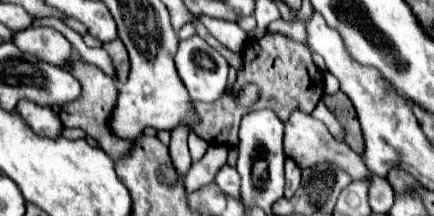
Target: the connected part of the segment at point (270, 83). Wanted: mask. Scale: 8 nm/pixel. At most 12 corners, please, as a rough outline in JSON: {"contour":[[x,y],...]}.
{"contour":[[286,33],[246,41],[236,93],[260,87],[250,109],[286,123],[312,113],[324,77]]}

